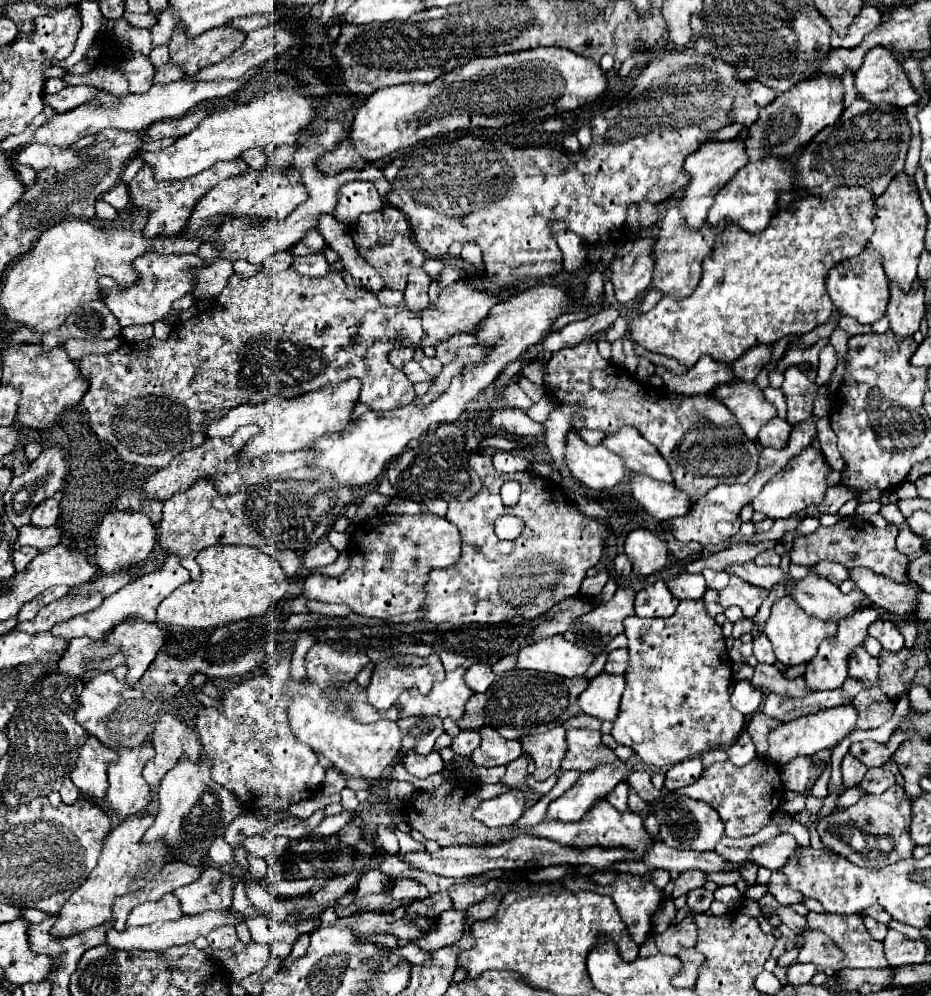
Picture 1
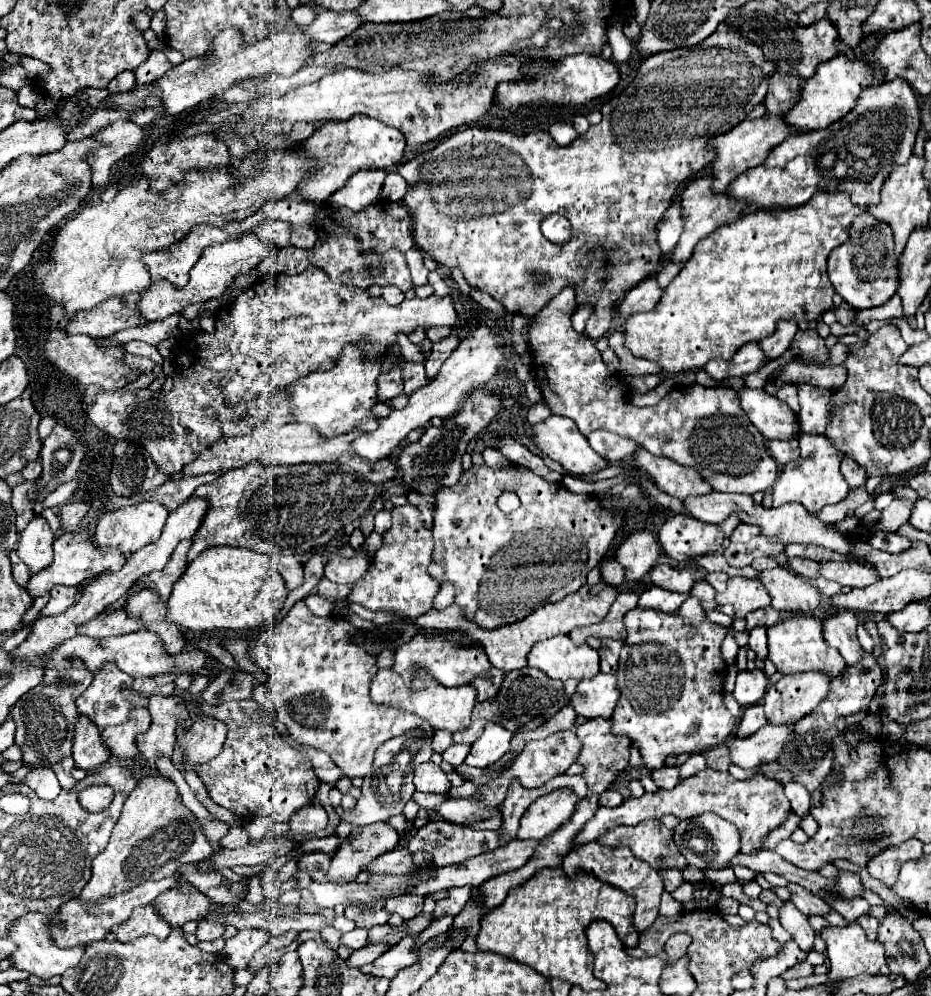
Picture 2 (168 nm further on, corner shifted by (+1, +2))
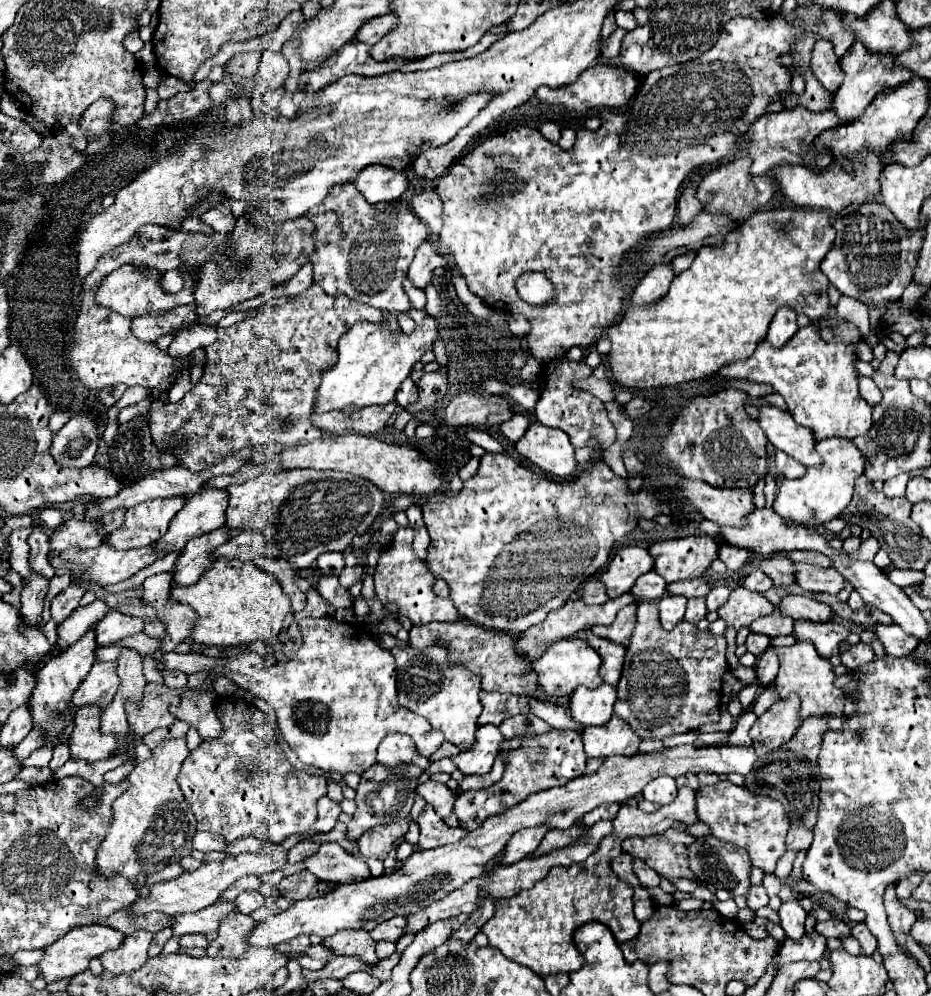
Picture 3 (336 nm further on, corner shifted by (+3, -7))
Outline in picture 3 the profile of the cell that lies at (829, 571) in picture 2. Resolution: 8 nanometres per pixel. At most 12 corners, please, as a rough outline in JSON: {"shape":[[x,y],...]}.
{"shape":[[794,562],[796,584],[806,592],[838,594],[836,568]]}

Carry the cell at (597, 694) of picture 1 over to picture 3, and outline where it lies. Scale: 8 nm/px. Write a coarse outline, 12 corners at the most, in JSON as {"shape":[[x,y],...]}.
{"shape":[[580,686],[570,716],[582,726],[612,718],[616,688]]}

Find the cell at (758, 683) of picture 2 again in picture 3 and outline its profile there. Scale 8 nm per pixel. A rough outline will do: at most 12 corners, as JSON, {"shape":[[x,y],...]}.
{"shape":[[774,648],[758,658],[756,674],[764,686],[776,678],[778,656]]}

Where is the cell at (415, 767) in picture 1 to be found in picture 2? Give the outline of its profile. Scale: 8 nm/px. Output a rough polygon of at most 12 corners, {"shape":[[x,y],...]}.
{"shape":[[432,761],[414,769],[414,785],[424,793],[448,793],[446,773]]}

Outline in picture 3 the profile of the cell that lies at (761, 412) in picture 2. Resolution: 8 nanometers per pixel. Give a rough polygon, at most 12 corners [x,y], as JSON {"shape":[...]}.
{"shape":[[766,404],[758,422],[774,448],[800,464],[824,462],[814,430]]}

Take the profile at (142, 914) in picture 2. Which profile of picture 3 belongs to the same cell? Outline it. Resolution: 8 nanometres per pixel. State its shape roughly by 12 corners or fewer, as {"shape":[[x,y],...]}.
{"shape":[[152,934],[126,936],[120,950],[100,958],[116,976],[140,970],[148,960]]}

